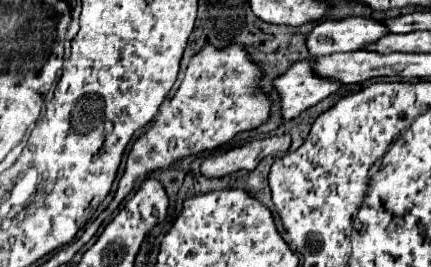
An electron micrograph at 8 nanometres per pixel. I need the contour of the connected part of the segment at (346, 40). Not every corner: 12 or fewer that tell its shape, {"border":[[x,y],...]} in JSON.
{"border":[[327,18],[307,38],[311,56],[361,50],[387,36],[373,18]]}

